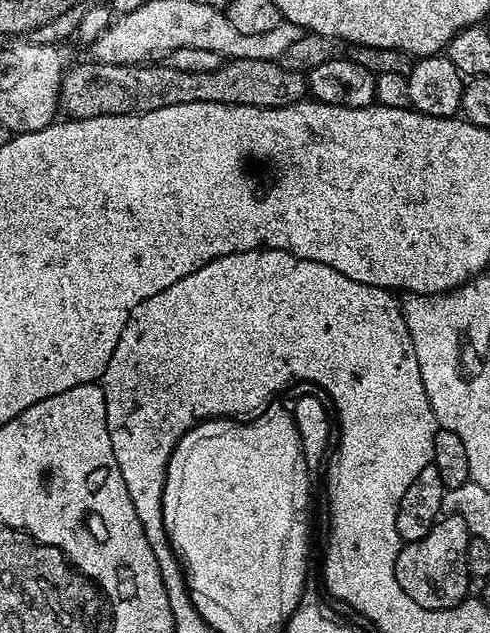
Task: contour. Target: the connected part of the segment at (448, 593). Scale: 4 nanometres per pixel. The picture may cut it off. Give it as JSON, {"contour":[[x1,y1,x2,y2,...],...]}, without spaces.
{"contour":[[441,516,432,530,422,539,407,542,401,548,396,560,396,578,418,603,427,609,455,609,461,601,469,596,468,583,470,576,467,569,467,545,470,534,463,519]]}

